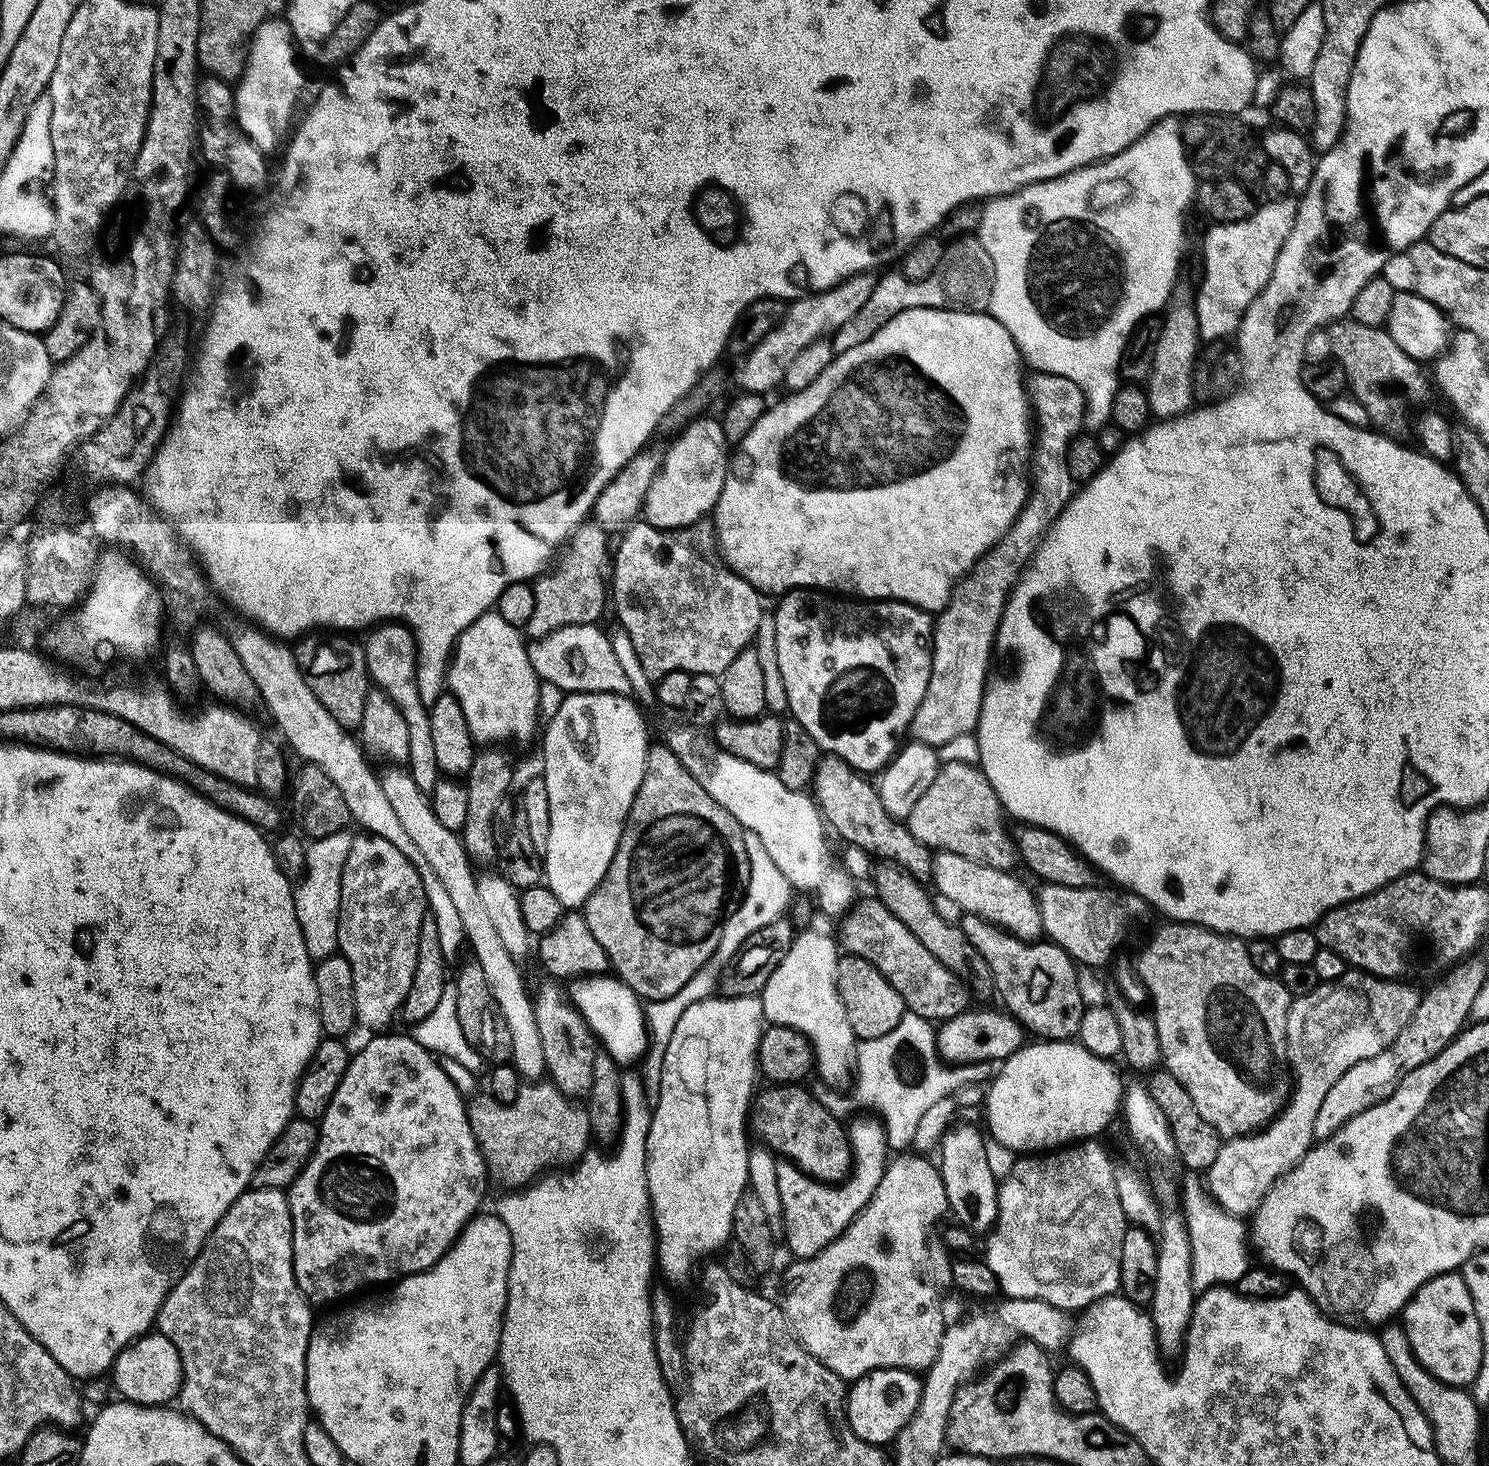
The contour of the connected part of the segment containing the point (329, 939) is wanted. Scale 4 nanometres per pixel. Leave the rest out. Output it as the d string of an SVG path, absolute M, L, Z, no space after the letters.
M347 831L335 832L309 843L305 850L305 872L294 884L292 897L298 914L298 926L306 942L306 954L314 962L335 956L338 952L338 918L342 898L342 870L350 854L353 837Z

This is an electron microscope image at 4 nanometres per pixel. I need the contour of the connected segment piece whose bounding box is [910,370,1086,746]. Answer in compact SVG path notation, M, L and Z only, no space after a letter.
M1039 370L1033 371L1026 380L1028 386L1028 402L1034 413L1034 455L1030 461L1030 491L1024 509L1010 526L1010 530L993 548L982 557L975 568L956 585L948 604L935 617L932 626L932 669L930 682L926 686L926 694L918 706L912 719L910 736L921 744L939 746L950 742L952 738L968 733L975 733L976 724L980 721L982 698L989 683L988 667L992 664L992 652L996 648L996 631L1008 601L1008 594L1016 587L1024 569L1032 563L1032 558L1044 541L1052 523L1062 514L1064 507L1071 502L1074 495L1074 482L1070 478L1068 451L1073 438L1081 435L1084 428L1084 411L1086 402L1082 390L1070 382L1070 378L1062 378L1058 374L1050 374Z

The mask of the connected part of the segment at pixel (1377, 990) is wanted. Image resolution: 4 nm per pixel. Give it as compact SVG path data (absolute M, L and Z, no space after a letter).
M1348 970L1337 980L1322 982L1310 994L1293 999L1286 1022L1286 1064L1290 1069L1292 1083L1290 1099L1276 1119L1264 1125L1260 1131L1250 1136L1233 1136L1221 1143L1218 1158L1206 1173L1207 1191L1225 1212L1237 1218L1251 1217L1264 1201L1266 1193L1276 1185L1276 1181L1300 1163L1313 1143L1314 1118L1318 1114L1318 1106L1322 1106L1322 1098L1326 1098L1326 1090L1330 1090L1330 1086L1334 1086L1334 1082L1338 1082L1338 1078L1342 1078L1342 1074L1346 1074L1354 1062L1366 1062L1374 1058L1374 1054L1386 1050L1386 1046L1390 1046L1390 1042L1394 1042L1396 1035L1404 1029L1406 1022L1410 1022L1414 1010L1420 1004L1422 992L1404 983L1408 982L1399 979L1381 980L1366 972Z

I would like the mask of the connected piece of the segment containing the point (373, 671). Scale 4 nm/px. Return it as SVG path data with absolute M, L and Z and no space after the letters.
M395 622L373 627L367 636L368 640L363 641L363 646L369 681L384 692L386 698L390 698L390 702L398 708L398 714L406 718L406 734L410 734L407 771L419 788L431 790L441 775L434 755L434 741L430 735L429 705L424 704L420 697L420 687L416 681L416 640L406 625Z

